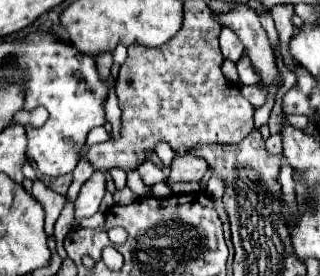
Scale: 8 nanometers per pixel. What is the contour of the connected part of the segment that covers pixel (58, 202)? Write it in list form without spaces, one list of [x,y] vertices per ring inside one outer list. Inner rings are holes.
[[[36,181],[36,183],[34,183],[32,195],[38,199],[38,203],[40,203],[40,205],[44,207],[44,211],[46,211],[46,235],[52,235],[54,223],[56,223],[56,219],[60,217],[60,213],[62,213],[62,209],[64,209],[66,197],[60,195],[60,193],[54,193],[54,191],[48,189],[42,181]]]

